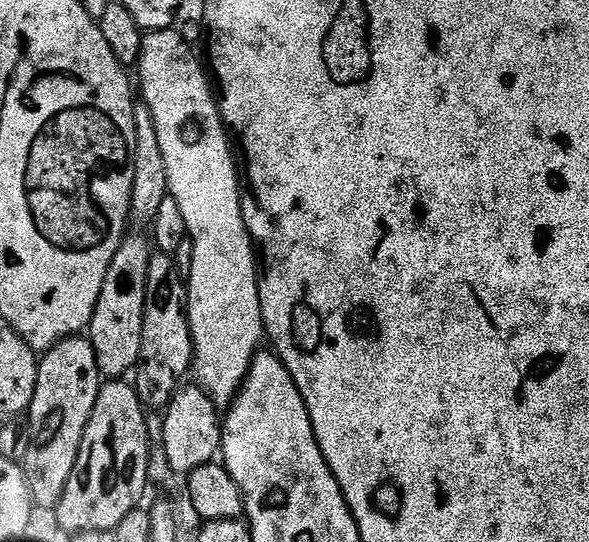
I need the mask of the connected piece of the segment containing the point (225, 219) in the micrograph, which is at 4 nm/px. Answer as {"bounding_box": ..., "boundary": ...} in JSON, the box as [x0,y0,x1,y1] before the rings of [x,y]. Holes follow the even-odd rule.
{"bounding_box":[138,28,266,408],"boundary":[[[176,28],[145,33],[140,45],[138,90],[144,93],[141,94],[142,101],[154,116],[154,128],[158,128],[158,148],[162,148],[162,160],[166,160],[169,195],[178,200],[178,208],[182,208],[182,220],[186,220],[188,236],[193,240],[193,267],[186,279],[188,327],[192,333],[191,373],[194,378],[196,374],[195,381],[212,397],[217,407],[227,408],[236,399],[240,385],[248,375],[252,357],[261,349],[260,338],[262,342],[266,331],[260,307],[258,258],[252,255],[254,243],[240,207],[242,182],[236,179],[238,162],[230,145],[229,131],[220,118],[220,107],[214,97],[209,71],[201,59],[200,62]],[[199,122],[200,130],[195,130],[192,126]]]}

